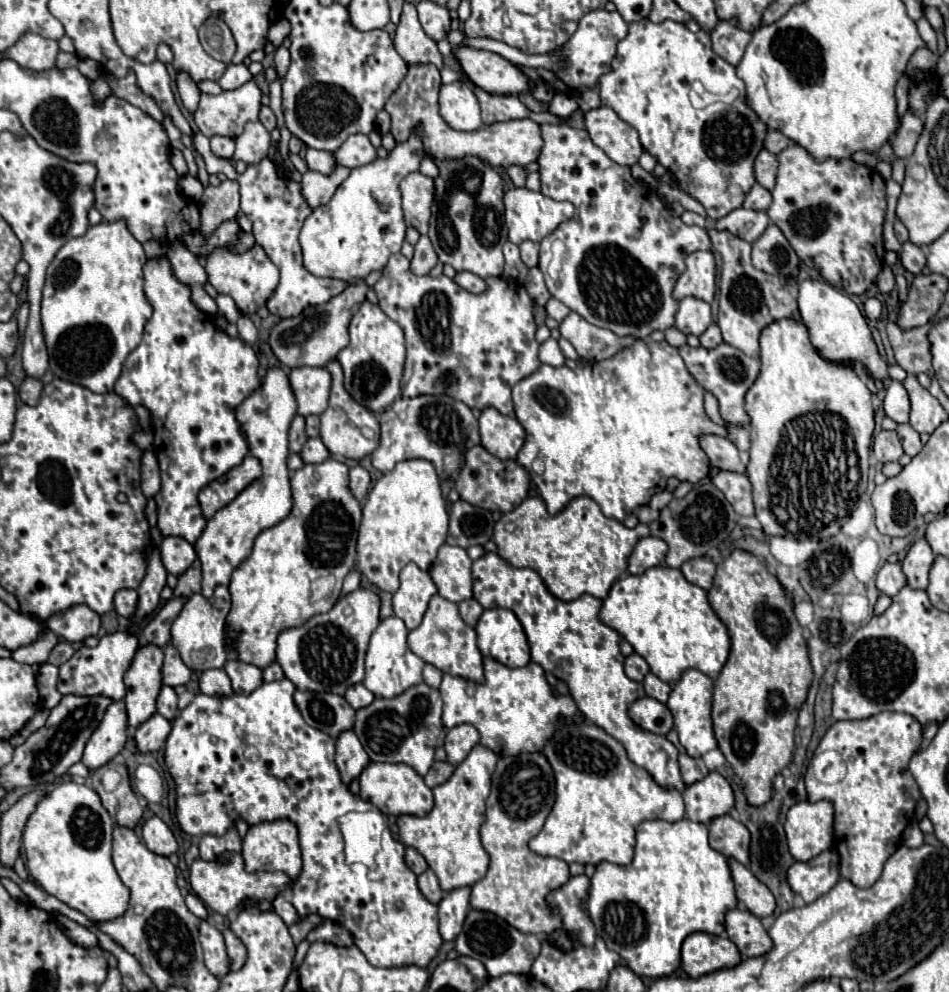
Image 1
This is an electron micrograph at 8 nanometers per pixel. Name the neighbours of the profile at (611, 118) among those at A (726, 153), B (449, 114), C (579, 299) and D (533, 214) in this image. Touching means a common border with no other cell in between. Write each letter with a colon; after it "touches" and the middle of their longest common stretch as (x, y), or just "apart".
A: touches (625, 123)
B: apart
C: touches (603, 150)
D: apart

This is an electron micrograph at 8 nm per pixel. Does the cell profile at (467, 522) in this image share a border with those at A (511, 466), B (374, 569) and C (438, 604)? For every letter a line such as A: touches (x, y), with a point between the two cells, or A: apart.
A: touches (477, 506)
B: touches (447, 523)
C: apart

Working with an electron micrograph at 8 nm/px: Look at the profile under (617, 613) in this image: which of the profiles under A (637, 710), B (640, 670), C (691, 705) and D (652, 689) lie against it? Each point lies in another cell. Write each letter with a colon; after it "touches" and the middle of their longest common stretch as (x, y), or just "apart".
A: apart
B: touches (644, 660)
C: touches (698, 670)
D: touches (660, 678)

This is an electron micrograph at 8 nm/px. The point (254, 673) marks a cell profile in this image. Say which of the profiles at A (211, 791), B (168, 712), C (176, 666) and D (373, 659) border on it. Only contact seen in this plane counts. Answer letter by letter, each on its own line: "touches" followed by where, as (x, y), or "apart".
A: touches (250, 693)
B: apart
C: apart
D: apart

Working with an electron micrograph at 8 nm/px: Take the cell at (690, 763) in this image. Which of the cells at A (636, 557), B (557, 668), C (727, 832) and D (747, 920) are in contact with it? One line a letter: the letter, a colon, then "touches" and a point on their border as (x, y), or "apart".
A: apart
B: touches (679, 770)
C: apart
D: apart

